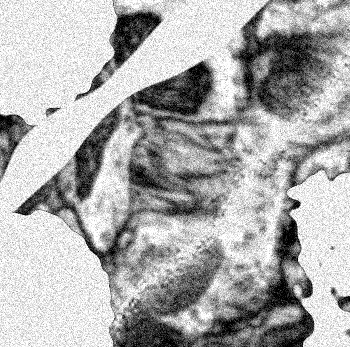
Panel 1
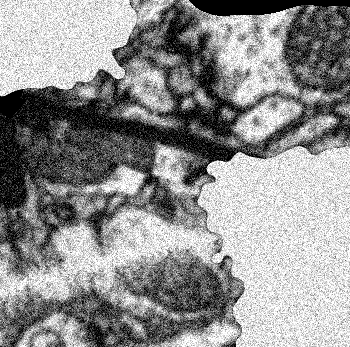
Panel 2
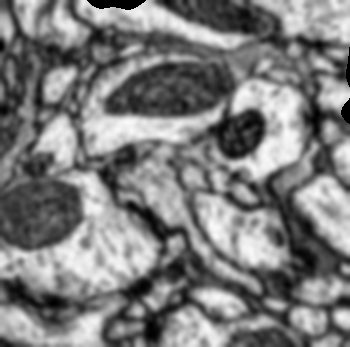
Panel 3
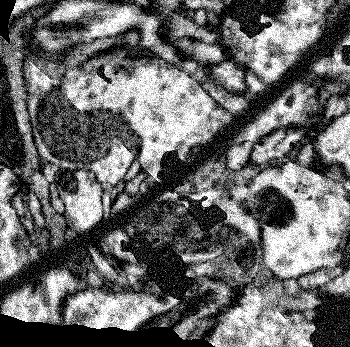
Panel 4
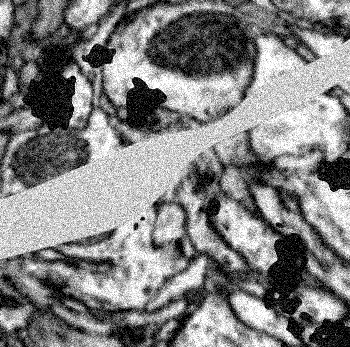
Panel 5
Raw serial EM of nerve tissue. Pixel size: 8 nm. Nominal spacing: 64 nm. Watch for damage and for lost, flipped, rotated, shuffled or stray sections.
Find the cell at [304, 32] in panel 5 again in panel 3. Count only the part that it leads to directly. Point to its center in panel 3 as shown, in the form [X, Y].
[334, 95]

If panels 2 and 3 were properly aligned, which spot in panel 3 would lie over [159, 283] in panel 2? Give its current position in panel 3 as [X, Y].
[150, 87]

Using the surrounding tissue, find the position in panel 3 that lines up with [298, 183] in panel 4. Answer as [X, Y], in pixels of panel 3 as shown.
[260, 159]

